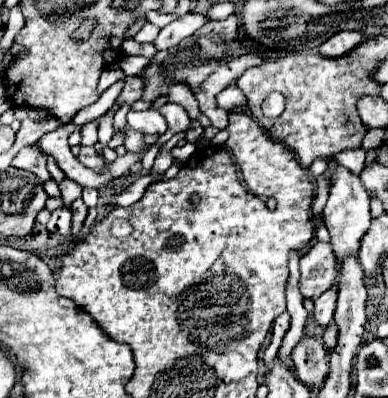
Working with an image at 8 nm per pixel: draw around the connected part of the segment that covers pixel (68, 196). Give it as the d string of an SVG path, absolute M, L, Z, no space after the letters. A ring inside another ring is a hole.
M65 178L65 180L59 184L59 188L61 188L61 198L63 198L63 202L65 202L67 208L71 206L71 202L73 202L75 198L81 196L81 186L75 184L75 182L71 182L69 178Z

